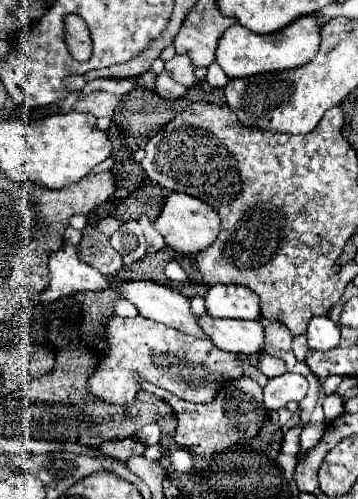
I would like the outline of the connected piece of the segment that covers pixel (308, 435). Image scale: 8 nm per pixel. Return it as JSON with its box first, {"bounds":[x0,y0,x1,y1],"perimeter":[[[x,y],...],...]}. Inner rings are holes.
{"bounds":[297,424,325,460],"perimeter":[[[307,424],[307,426],[303,428],[303,432],[301,432],[301,442],[299,442],[301,452],[299,452],[299,456],[297,456],[299,460],[305,458],[305,454],[319,444],[323,432],[325,432],[325,424]]]}

